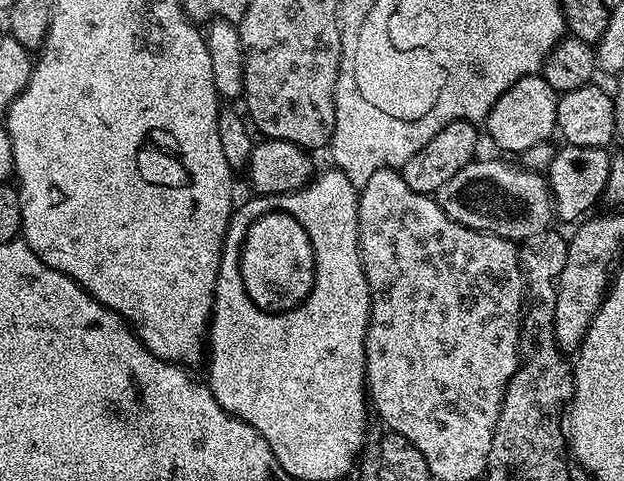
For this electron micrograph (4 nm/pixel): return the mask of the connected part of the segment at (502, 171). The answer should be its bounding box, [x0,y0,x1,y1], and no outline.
[435,158,554,244]

